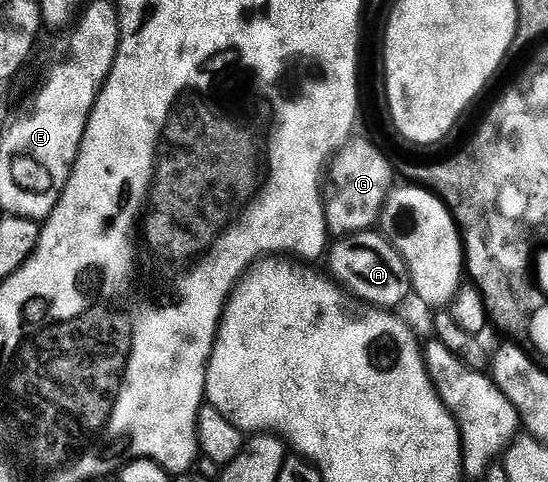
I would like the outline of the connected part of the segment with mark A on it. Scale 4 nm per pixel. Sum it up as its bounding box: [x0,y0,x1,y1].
[329,231,412,311]

